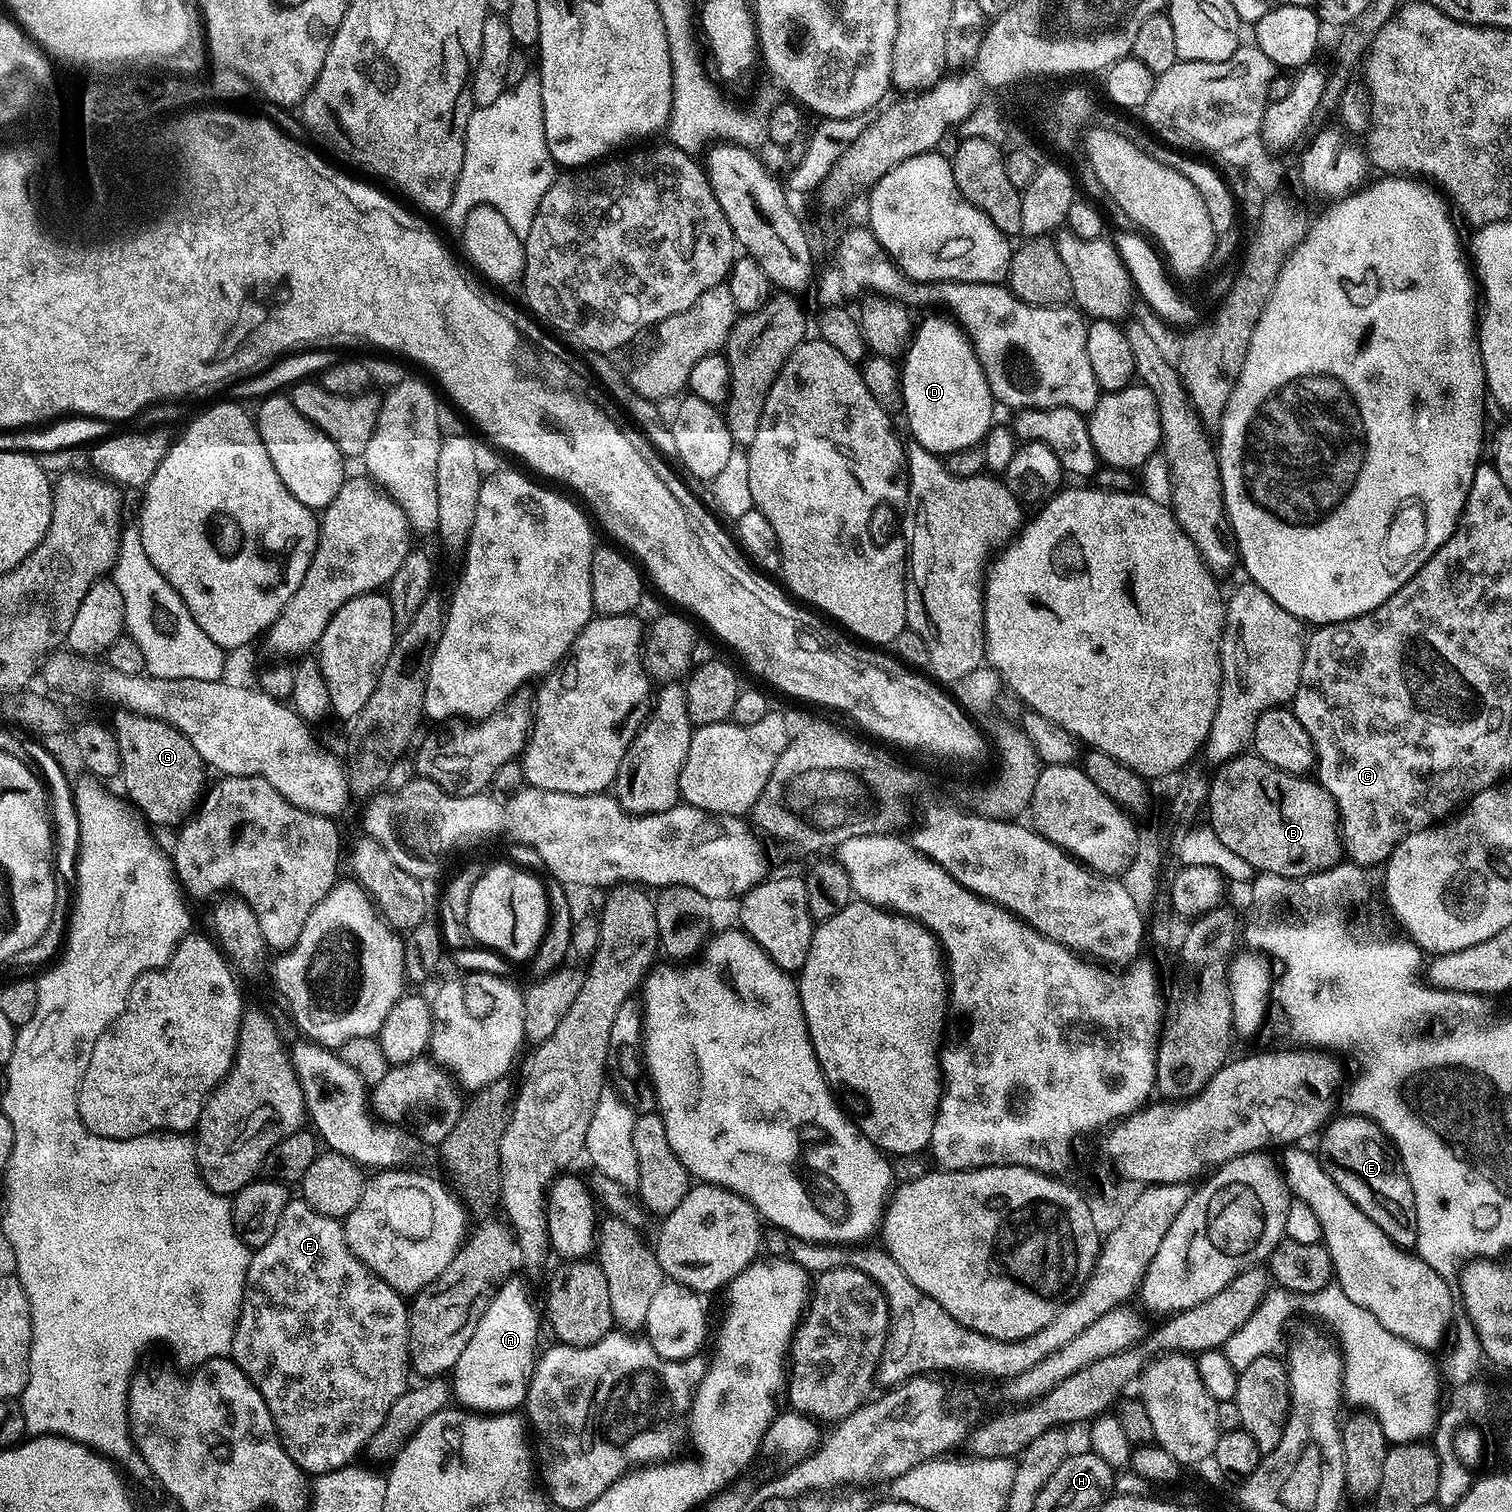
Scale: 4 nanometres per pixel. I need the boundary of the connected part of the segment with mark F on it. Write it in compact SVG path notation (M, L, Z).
M302 1198L289 1199L286 1210L282 1210L282 1218L278 1218L278 1230L274 1230L270 1242L266 1242L266 1246L255 1249L251 1253L248 1261L248 1273L246 1274L246 1282L244 1283L244 1297L240 1303L240 1317L236 1323L234 1330L234 1342L232 1343L232 1351L230 1353L231 1359L236 1361L236 1364L246 1375L250 1378L252 1385L260 1390L262 1398L266 1402L266 1406L272 1415L272 1421L276 1427L277 1432L280 1433L281 1440L284 1441L284 1449L290 1454L290 1458L297 1464L305 1474L319 1474L322 1472L333 1472L339 1468L351 1465L352 1460L361 1451L362 1453L367 1449L369 1442L372 1440L372 1435L382 1426L382 1422L386 1418L386 1414L390 1414L390 1406L394 1406L394 1402L398 1402L398 1398L409 1387L410 1381L410 1365L408 1362L408 1309L409 1305L406 1303L405 1297L401 1296L399 1292L395 1292L388 1283L385 1282L378 1274L374 1274L364 1265L362 1261L356 1257L350 1250L350 1246L346 1242L346 1234L344 1233L344 1225L335 1216L327 1216L326 1214L318 1214L310 1205Z

